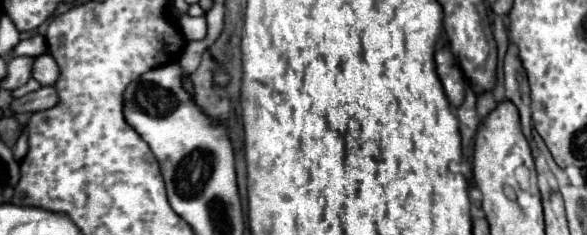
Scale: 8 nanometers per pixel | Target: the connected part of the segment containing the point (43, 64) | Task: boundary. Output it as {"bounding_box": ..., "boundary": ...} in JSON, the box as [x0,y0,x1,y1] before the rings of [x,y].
{"bounding_box":[32,53,58,85],"boundary":[[[42,53],[42,55],[34,57],[32,77],[40,85],[52,85],[58,79],[58,65],[56,65],[56,61],[48,53]]]}

